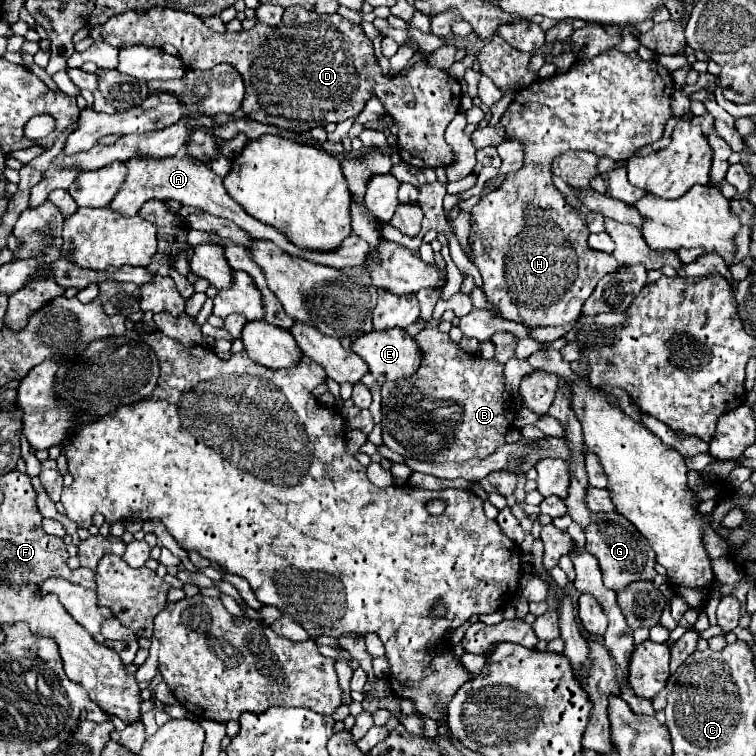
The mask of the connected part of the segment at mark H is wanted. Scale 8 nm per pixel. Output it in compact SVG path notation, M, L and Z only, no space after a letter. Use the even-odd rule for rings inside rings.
M607 50L593 58L577 60L569 72L555 74L545 80L535 80L517 92L513 104L499 124L505 124L507 138L519 140L525 146L523 170L507 174L499 190L483 194L471 210L471 260L483 276L483 292L507 320L521 322L529 328L575 324L581 316L583 302L593 294L597 282L621 268L607 252L595 252L587 244L587 228L565 198L551 184L551 162L555 156L569 150L587 150L595 156L607 156L623 162L637 148L657 142L663 136L663 126L671 118L669 98L675 88L671 72L659 62L645 62L637 52L625 54Z

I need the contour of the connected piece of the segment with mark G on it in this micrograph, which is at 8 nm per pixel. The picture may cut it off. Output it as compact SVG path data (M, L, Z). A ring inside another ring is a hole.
M593 512L589 526L583 530L587 548L593 552L593 556L599 560L603 582L611 590L621 590L633 580L639 580L639 576L655 576L655 552L645 540L645 536L619 512Z

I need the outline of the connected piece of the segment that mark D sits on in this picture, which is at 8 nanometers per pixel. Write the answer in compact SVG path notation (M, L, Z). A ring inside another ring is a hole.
M289 6L285 8L285 14L277 26L267 26L263 22L257 22L251 30L243 30L239 34L227 32L217 34L211 28L205 26L205 22L199 16L177 12L171 8L153 8L153 12L145 12L145 16L137 16L133 12L125 12L121 16L113 16L109 24L103 24L103 28L91 30L93 40L105 40L113 44L115 48L143 44L143 46L157 46L173 44L179 54L185 68L197 68L197 70L209 70L217 64L231 64L237 68L245 82L245 100L241 104L247 118L271 124L283 130L293 132L309 132L315 126L325 126L329 122L343 122L345 118L357 116L371 94L375 94L381 100L387 114L393 116L393 122L397 124L397 152L401 160L415 168L439 168L449 166L455 162L453 148L445 142L445 128L455 118L459 106L461 106L461 86L455 78L451 78L445 70L431 68L425 62L419 62L411 68L407 76L391 76L385 78L382 69L375 62L371 40L365 36L363 28L359 24L353 24L339 14L321 16L315 12L309 12L301 6ZM413 102L415 106L409 108L407 104Z

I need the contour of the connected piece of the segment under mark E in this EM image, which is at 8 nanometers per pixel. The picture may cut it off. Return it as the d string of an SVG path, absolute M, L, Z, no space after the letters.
M401 328L373 330L369 334L363 334L357 340L353 340L351 350L365 360L365 364L369 366L369 372L373 374L373 378L379 384L385 384L389 380L411 376L417 370L417 364L421 362L421 350L417 348L415 340L409 338Z

